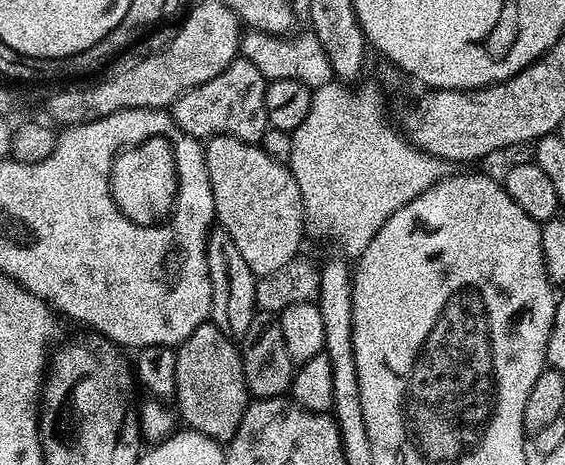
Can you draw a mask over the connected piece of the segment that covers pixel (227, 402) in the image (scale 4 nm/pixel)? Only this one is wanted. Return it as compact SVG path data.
M207 320L177 347L176 392L177 413L189 429L208 436L219 444L228 444L240 428L240 420L252 395L246 388L242 356L235 339L224 336L220 328Z

